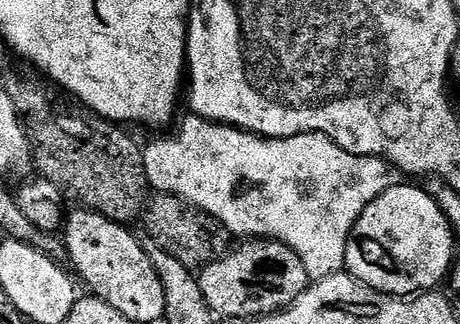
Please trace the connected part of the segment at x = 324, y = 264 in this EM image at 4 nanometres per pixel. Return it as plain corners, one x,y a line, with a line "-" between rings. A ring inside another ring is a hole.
195,115
181,116
176,133
169,137
156,137
144,150
144,175
153,190
171,193
205,209
209,218
217,222
228,221
228,229
236,233
240,225
251,221
264,221
269,217
280,225
292,228
290,244
304,260
304,266
313,278
345,268
344,256
348,253
348,236
353,236
356,220
364,208
390,184
384,173
376,173
377,162
362,157
351,148
335,145
328,133
299,133
293,137
259,137
234,125
221,125

